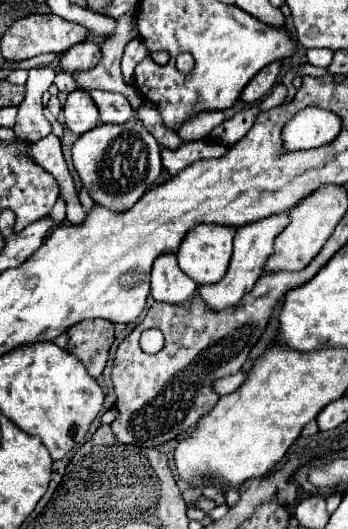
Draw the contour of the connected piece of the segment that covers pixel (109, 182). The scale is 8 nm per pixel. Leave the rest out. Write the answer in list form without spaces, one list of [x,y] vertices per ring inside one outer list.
[[[133,116],[125,124],[97,124],[79,136],[71,148],[75,170],[93,202],[111,210],[131,208],[147,192],[161,172],[161,150],[143,122]]]

